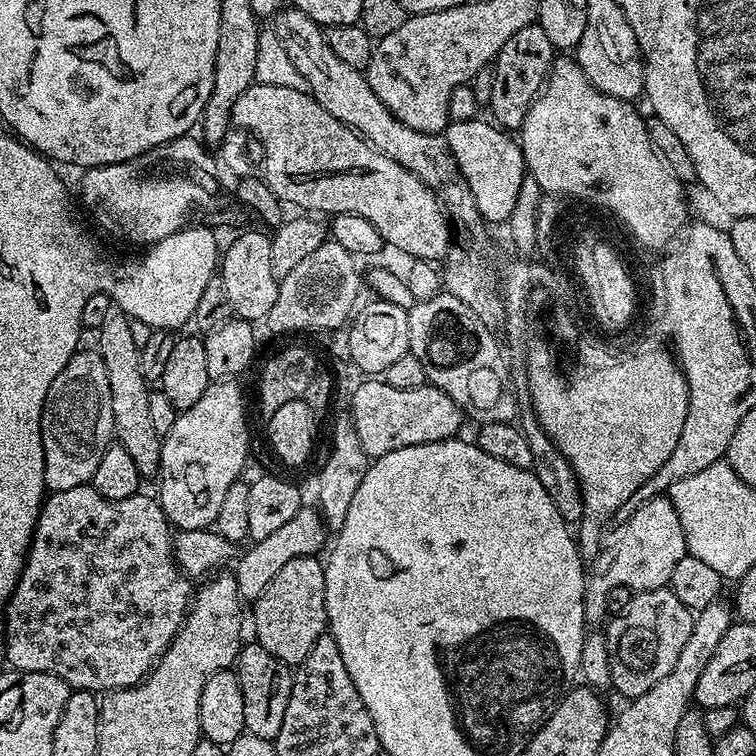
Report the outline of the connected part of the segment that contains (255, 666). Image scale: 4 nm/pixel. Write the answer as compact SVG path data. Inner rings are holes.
M259 642L245 643L236 657L234 671L242 686L244 726L260 740L275 741L282 730L282 718L286 718L286 702L290 702L293 669L270 654Z

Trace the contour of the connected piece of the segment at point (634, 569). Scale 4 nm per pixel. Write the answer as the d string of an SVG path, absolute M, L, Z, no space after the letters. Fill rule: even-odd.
M653 495L648 499L652 500L646 501L621 526L620 533L617 534L616 541L612 544L612 560L607 560L607 555L601 554L596 557L591 565L590 575L586 580L586 588L591 595L593 592L594 595L600 596L600 598L607 597L608 591L611 588L616 588L619 584L629 588L633 594L658 590L659 588L666 588L671 585L674 566L678 566L678 562L682 562L682 558L688 550L684 531L682 530L682 522L678 518L678 510L672 505L672 501L667 495Z

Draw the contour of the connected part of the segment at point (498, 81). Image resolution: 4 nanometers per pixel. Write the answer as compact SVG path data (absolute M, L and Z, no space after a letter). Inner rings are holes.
M536 22L518 30L514 38L510 38L506 46L502 46L502 50L496 55L491 65L493 92L488 100L490 109L492 108L491 119L501 129L519 129L521 122L524 121L524 115L528 112L528 107L532 105L537 92L543 88L544 81L548 78L548 70L552 66L553 59L554 49L550 38L546 38L546 30L542 30Z

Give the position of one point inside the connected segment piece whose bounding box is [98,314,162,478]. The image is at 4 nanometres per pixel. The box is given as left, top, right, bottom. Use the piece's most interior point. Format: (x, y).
(119, 351)

